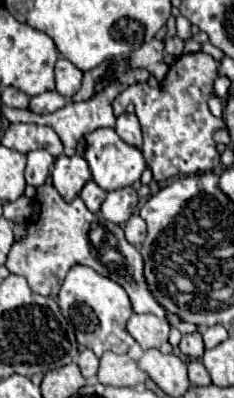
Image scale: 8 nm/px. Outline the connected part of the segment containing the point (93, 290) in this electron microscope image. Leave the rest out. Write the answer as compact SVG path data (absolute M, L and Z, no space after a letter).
M76 265L68 271L60 287L58 305L62 313L68 315L68 319L72 321L78 343L92 349L96 357L102 357L104 351L126 353L130 345L134 343L134 339L124 331L124 323L134 313L126 291L118 283L112 283L112 279L102 277L96 271L92 271L90 267Z

